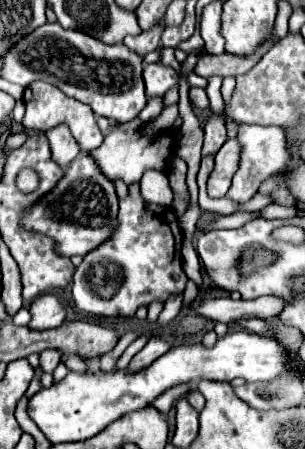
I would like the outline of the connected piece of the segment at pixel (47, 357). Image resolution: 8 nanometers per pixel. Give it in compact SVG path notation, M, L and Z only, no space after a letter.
M46 349L40 353L40 367L44 369L44 373L52 373L60 361L62 353L58 349Z

